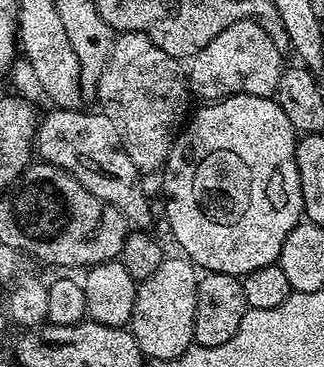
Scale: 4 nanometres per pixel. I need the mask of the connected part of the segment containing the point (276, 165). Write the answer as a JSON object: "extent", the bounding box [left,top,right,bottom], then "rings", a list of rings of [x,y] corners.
{"extent":[163,94,305,276],"rings":[[[245,94],[231,95],[229,98],[220,98],[218,102],[201,104],[197,110],[197,119],[190,126],[189,124],[190,122],[177,134],[163,167],[163,175],[165,174],[165,214],[169,217],[169,230],[173,233],[174,240],[181,245],[180,253],[188,258],[194,266],[210,274],[244,276],[255,272],[255,268],[274,265],[280,259],[283,240],[287,240],[287,236],[291,236],[291,228],[295,228],[302,222],[305,213],[303,192],[299,184],[299,168],[295,160],[299,133],[292,126],[291,121],[287,120],[283,108],[272,97],[265,98]]]}

